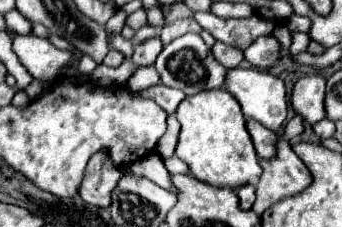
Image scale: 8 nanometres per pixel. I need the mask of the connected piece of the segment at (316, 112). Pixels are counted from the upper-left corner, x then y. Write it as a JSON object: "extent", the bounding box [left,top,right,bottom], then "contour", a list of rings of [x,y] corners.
{"extent":[291,75,325,125],"contour":[[[321,75],[303,77],[295,83],[291,103],[295,113],[303,115],[303,119],[309,125],[325,117],[323,101],[325,101],[325,79]]]}

